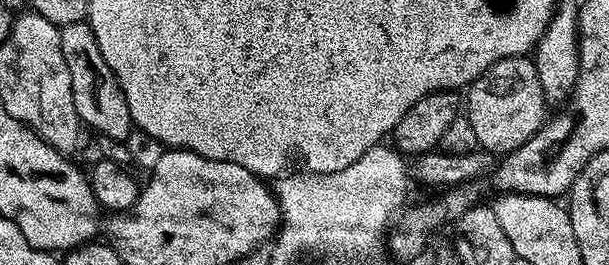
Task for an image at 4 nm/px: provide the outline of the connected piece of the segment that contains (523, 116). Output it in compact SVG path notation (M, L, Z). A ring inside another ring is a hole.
M527 55L501 59L497 63L493 63L493 67L489 67L476 81L471 82L466 93L465 116L469 123L473 125L478 148L485 149L487 152L496 155L506 155L525 144L543 126L545 120L543 111L546 107L549 107L549 102L542 91L541 81L538 78L534 60Z

